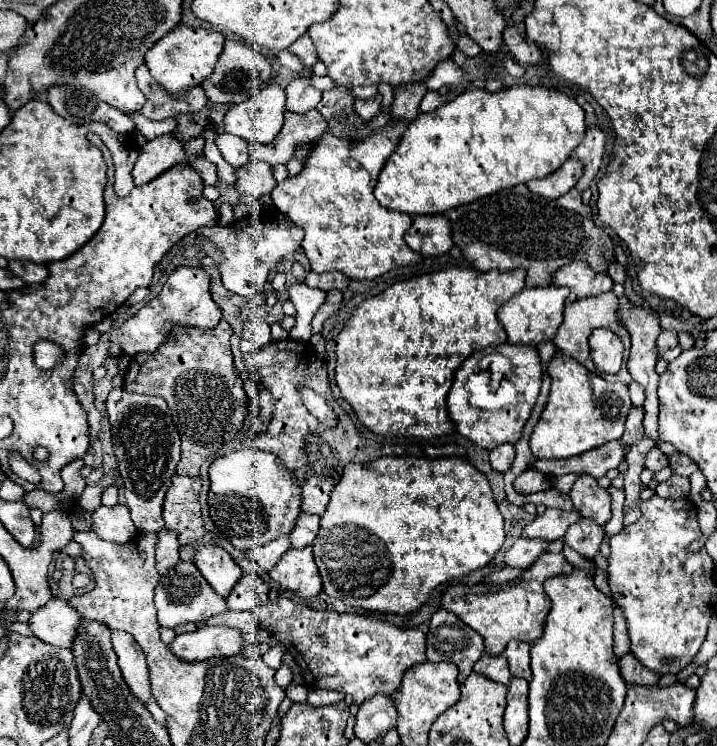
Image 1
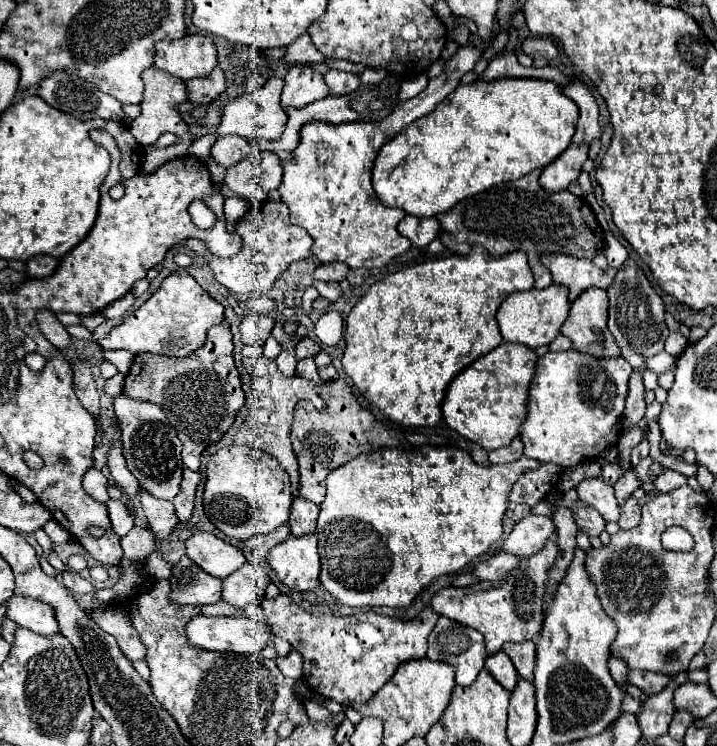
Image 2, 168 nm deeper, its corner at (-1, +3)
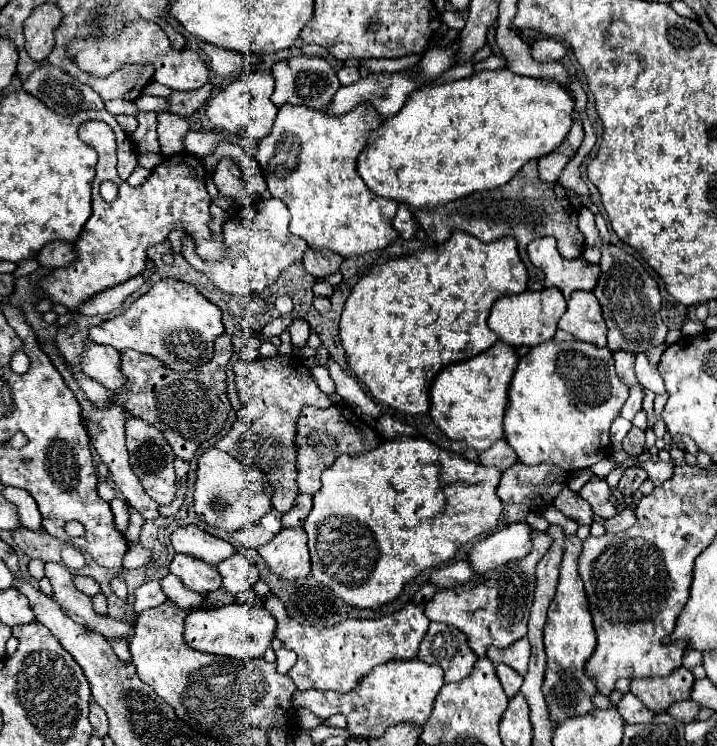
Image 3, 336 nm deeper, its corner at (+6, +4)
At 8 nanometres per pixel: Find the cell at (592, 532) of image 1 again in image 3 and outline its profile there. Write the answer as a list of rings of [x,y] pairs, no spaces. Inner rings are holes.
[[[568,487],[560,491],[560,495],[554,499],[554,507],[560,509],[566,517],[574,519],[578,525],[590,525],[592,523],[592,509],[588,501],[584,501],[578,493],[570,491]]]

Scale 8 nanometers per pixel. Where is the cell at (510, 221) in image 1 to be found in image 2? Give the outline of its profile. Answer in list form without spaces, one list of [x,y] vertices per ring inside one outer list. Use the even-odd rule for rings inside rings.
[[[539,170],[471,196],[455,204],[451,210],[437,214],[437,220],[441,222],[443,244],[461,256],[467,256],[473,246],[483,246],[493,258],[517,250],[527,252],[535,276],[535,288],[549,286],[549,270],[541,264],[543,254],[565,254],[593,260],[605,246],[605,234],[593,208],[569,190],[555,194],[545,192],[539,186]]]

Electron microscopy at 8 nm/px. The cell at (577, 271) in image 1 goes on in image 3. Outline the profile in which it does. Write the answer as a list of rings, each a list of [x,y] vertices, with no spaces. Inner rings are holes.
[[[554,237],[546,239],[536,239],[530,243],[530,261],[544,271],[544,287],[556,287],[562,291],[566,299],[578,289],[582,291],[592,291],[600,267],[594,263],[584,261],[582,257],[576,259],[566,259],[558,253]]]

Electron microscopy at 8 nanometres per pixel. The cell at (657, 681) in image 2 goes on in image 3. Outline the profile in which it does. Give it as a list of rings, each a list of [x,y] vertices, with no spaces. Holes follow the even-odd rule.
[[[686,667],[674,669],[668,677],[632,679],[630,691],[654,713],[664,713],[674,701],[690,699],[694,675]]]

